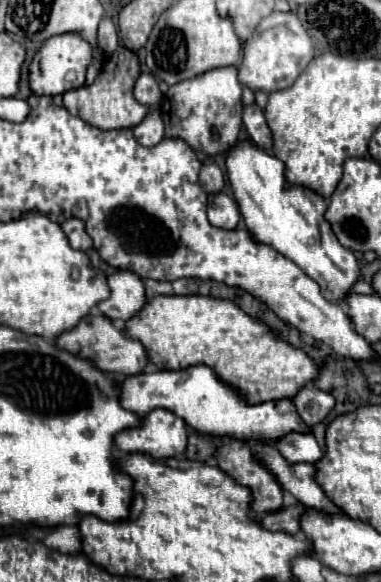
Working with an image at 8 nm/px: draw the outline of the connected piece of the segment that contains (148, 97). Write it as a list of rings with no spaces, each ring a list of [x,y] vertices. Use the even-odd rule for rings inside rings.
[[[141,73],[135,83],[135,99],[141,105],[147,105],[149,109],[155,109],[161,105],[163,95],[159,91],[159,85],[151,73]]]

